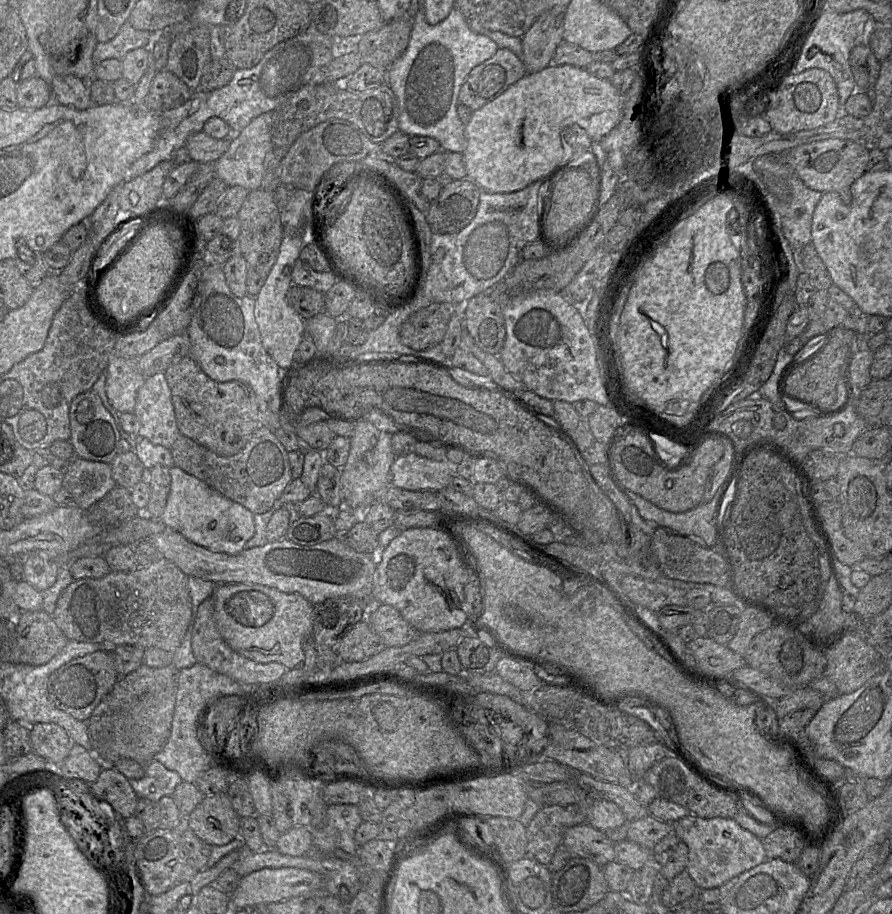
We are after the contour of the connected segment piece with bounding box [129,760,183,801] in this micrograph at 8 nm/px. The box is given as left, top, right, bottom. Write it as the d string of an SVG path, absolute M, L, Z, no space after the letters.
M154 760L145 765L145 775L141 779L129 781L138 798L151 801L159 801L164 796L172 796L176 787L183 782L176 771Z

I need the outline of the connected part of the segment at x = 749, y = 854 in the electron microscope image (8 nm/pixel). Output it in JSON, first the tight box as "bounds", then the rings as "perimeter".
{"bounds":[673,814,767,889],"perimeter":[[[690,814],[673,825],[678,838],[688,845],[687,872],[698,889],[719,888],[732,878],[767,860],[762,840],[743,829],[734,818],[704,819]]]}

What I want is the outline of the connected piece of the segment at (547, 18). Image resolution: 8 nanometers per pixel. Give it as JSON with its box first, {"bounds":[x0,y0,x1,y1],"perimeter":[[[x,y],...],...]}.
{"bounds":[522,6,567,73],"perimeter":[[[555,6],[544,12],[522,37],[523,62],[528,73],[548,67],[558,45],[564,40],[564,18],[567,6]]]}

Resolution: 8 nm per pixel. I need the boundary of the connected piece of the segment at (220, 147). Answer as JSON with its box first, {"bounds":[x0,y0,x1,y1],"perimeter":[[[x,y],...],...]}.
{"bounds":[186,131,231,162],"perimeter":[[[201,131],[191,135],[186,147],[191,152],[192,162],[218,162],[231,145],[231,138],[215,138]]]}

